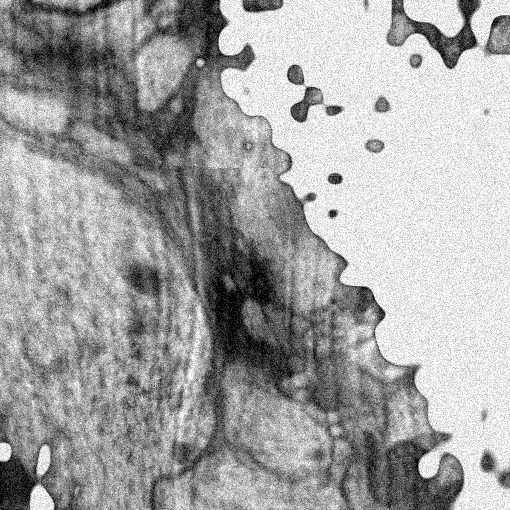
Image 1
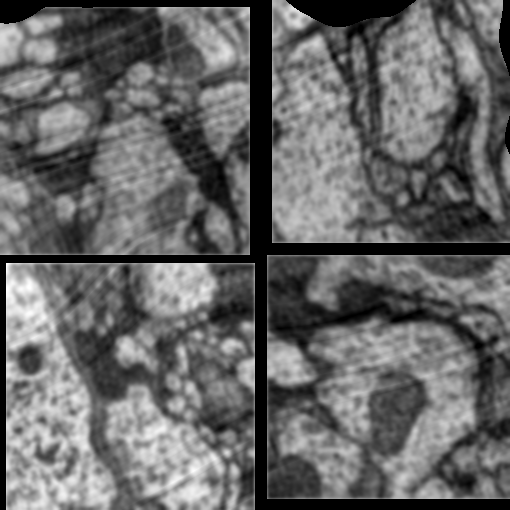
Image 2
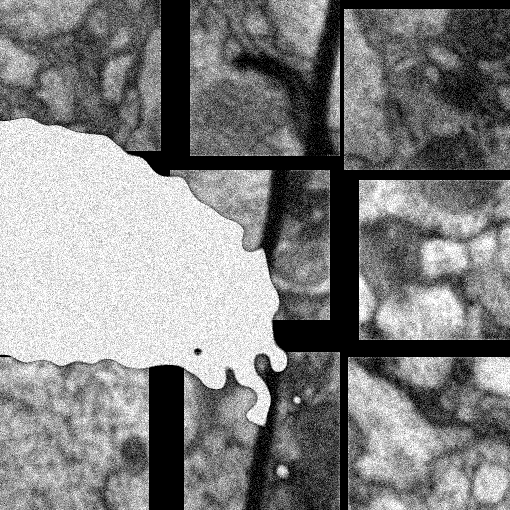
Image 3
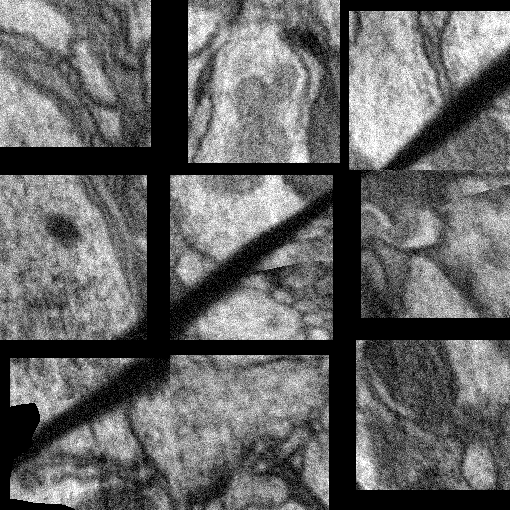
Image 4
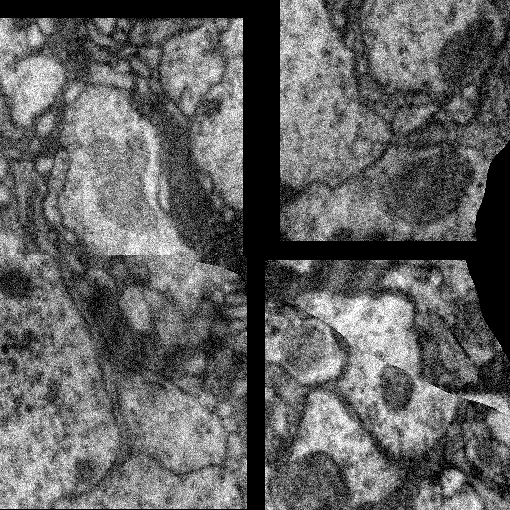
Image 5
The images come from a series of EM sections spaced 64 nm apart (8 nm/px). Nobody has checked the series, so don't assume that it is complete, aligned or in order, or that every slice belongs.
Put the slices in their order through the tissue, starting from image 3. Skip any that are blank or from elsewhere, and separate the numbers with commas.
3, 4, 5, 1, 2

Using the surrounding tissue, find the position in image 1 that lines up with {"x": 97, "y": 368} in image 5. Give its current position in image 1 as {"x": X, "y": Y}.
{"x": 211, "y": 362}

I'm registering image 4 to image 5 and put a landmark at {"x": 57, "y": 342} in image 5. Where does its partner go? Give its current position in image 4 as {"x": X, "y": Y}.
{"x": 101, "y": 294}

